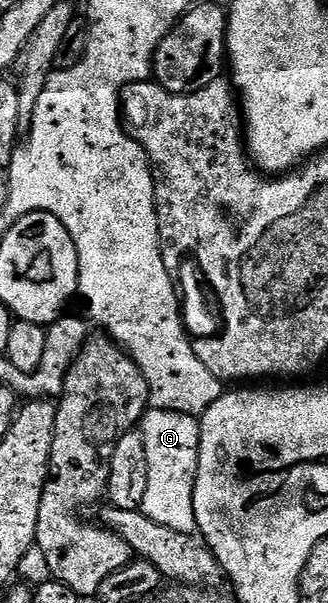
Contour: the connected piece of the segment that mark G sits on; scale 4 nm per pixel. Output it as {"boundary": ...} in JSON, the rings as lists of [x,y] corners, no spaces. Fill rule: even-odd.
{"boundary":[[[149,408],[141,418],[138,429],[146,444],[146,496],[142,507],[144,514],[150,516],[150,520],[154,520],[154,524],[162,524],[162,528],[172,528],[174,532],[183,534],[196,534],[194,488],[198,476],[198,456],[200,455],[199,417],[195,414]]]}

